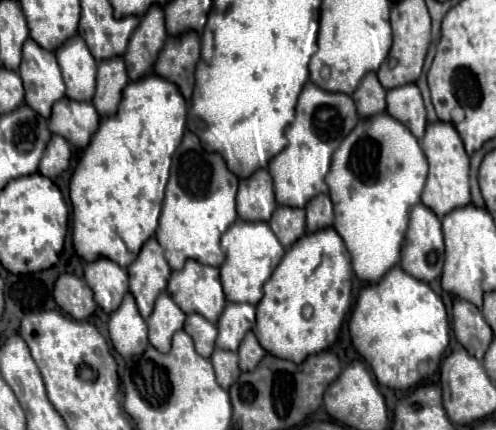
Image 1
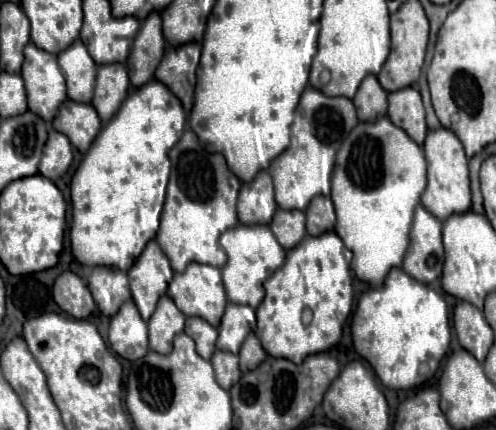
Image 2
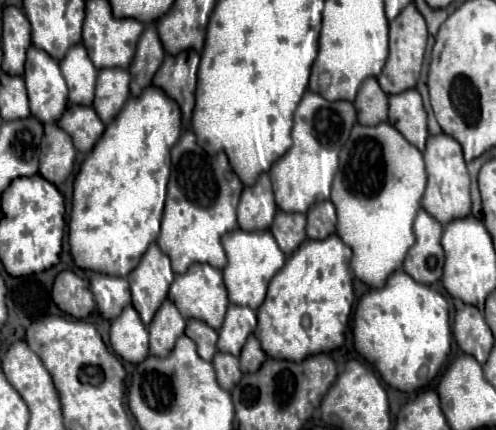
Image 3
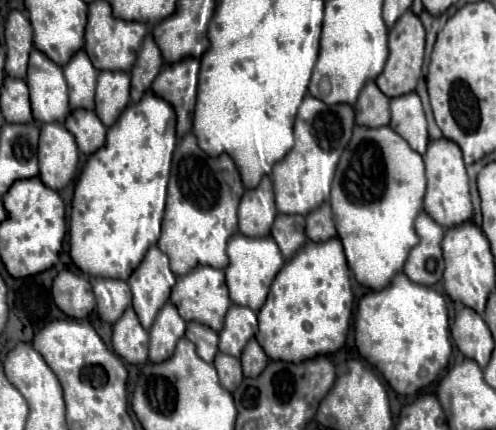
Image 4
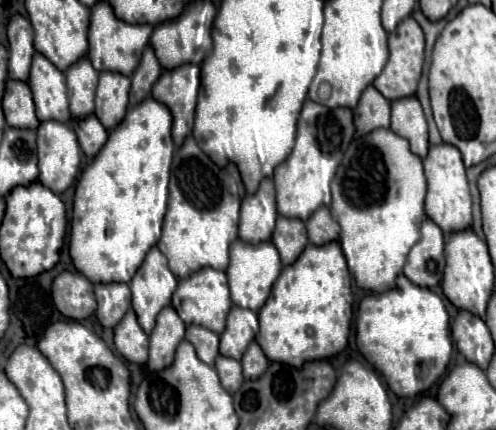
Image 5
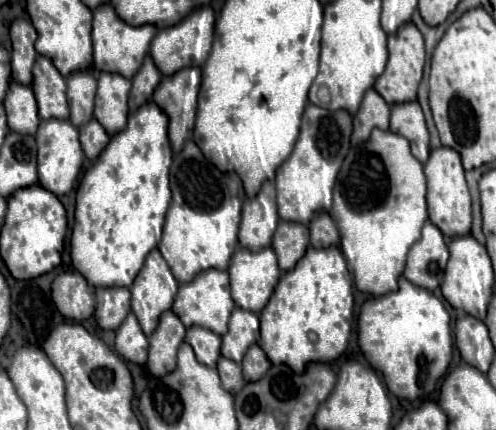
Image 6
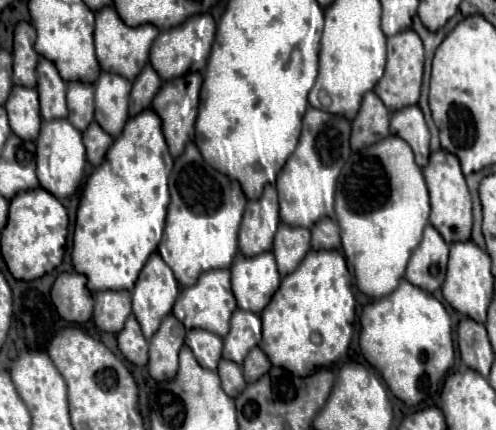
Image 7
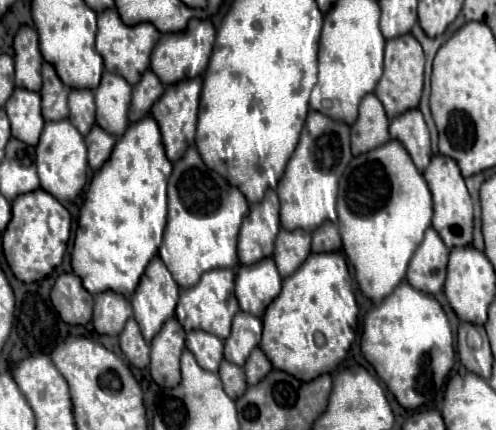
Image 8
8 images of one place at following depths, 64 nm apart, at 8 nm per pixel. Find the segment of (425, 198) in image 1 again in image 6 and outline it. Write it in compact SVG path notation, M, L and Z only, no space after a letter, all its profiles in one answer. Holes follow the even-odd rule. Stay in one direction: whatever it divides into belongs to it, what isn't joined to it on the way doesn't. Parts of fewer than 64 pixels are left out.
M436 148L430 152L428 162L424 164L424 174L428 180L428 214L430 222L446 236L466 236L470 234L472 226L472 212L470 212L470 192L464 180L464 168L460 162L460 154L452 148Z

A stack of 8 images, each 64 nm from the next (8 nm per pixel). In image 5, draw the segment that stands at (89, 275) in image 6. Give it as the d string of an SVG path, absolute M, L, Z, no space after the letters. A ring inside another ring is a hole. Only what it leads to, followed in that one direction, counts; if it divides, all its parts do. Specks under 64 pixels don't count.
M154 98L142 100L128 110L124 124L110 132L100 156L84 168L74 196L70 258L92 284L128 284L146 252L160 240L174 152L170 128L168 108Z

